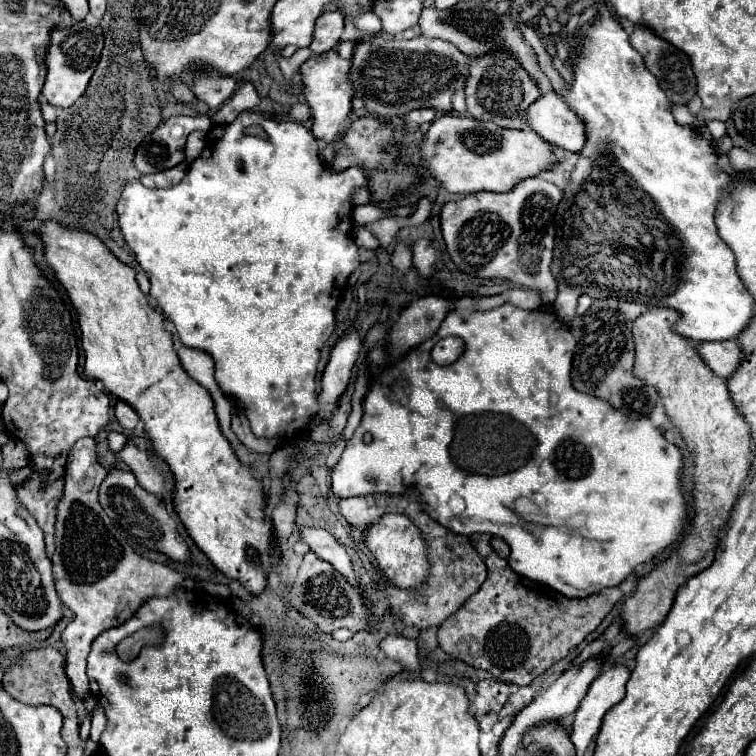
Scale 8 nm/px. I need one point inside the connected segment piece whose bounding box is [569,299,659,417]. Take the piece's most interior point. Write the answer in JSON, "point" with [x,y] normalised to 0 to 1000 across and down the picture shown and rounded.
{"point":[798,481]}

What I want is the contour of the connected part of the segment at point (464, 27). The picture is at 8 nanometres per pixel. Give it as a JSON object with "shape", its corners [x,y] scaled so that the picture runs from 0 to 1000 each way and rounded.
{"shape":[[[607,4],[607,7],[599,7],[597,12],[565,9],[557,17],[554,36],[557,36],[557,44],[562,49],[591,52],[602,62],[607,62],[618,75],[639,75],[639,73],[652,70],[652,67],[676,67],[684,75],[684,81],[689,83],[689,89],[697,91],[697,97],[702,99],[702,104],[710,112],[713,112],[713,107],[718,102],[718,94],[713,89],[713,81],[710,81],[710,73],[692,54],[692,49],[684,44],[681,28],[673,25],[673,20],[652,17],[652,12],[644,9],[642,4]]]}

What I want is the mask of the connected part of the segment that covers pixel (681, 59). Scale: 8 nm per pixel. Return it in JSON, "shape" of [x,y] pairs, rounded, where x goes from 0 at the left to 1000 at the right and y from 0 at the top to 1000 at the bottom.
{"shape":[[[840,36],[837,46],[835,46],[835,60],[848,70],[856,91],[869,102],[874,118],[880,120],[882,131],[890,139],[906,139],[914,134],[914,128],[922,126],[922,107],[919,107],[919,99],[914,94],[911,75],[903,67],[898,67],[890,60],[885,60],[882,54],[872,52],[864,41],[858,41],[853,36]]]}

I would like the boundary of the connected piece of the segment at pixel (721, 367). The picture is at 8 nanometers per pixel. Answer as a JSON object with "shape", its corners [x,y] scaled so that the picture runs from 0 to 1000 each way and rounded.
{"shape":[[[975,451],[925,454],[925,467],[940,491],[956,501],[967,499],[983,480],[983,462]]]}

